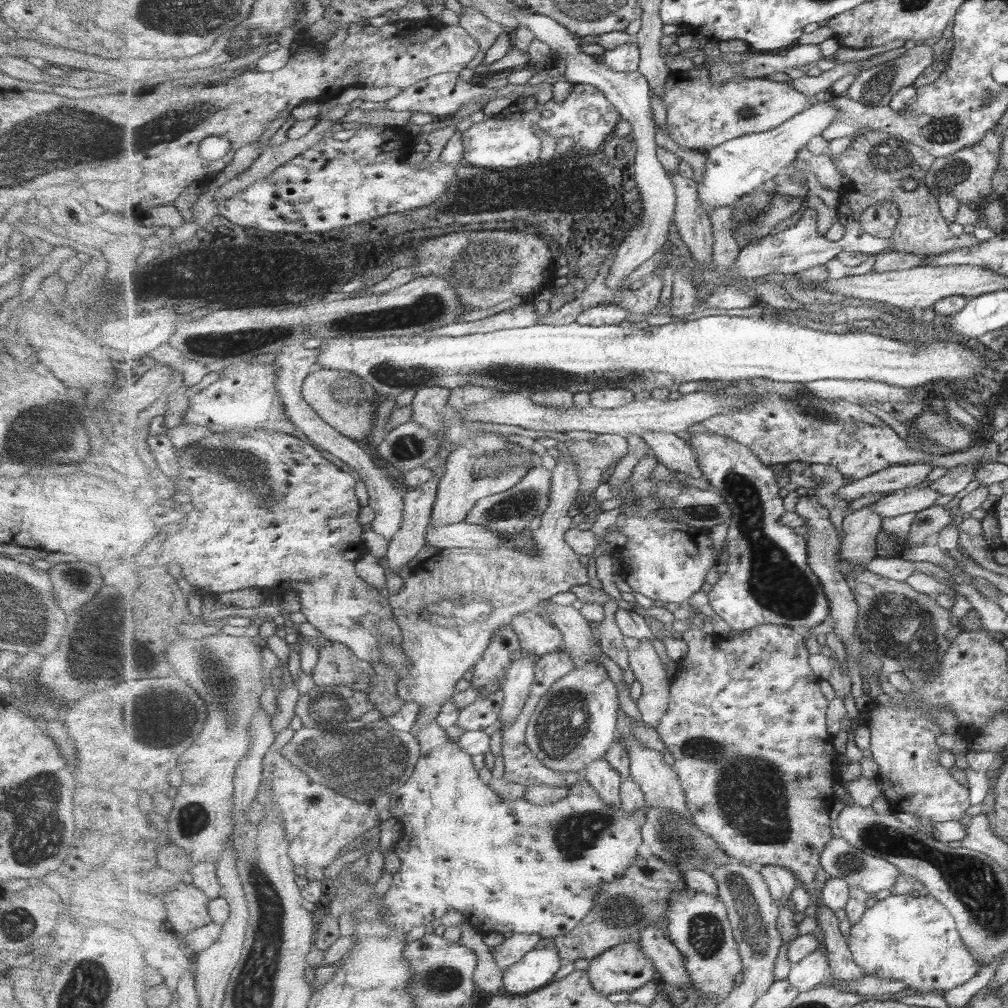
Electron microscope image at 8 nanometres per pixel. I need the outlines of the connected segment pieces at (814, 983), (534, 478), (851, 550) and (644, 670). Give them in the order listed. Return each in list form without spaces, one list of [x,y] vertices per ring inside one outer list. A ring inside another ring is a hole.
[[[817,949],[802,962],[791,965],[787,980],[800,993],[814,990],[817,986],[832,978],[828,954]]]
[[[551,463],[534,467],[527,474],[527,477],[511,491],[507,490],[502,494],[482,499],[471,510],[466,522],[476,526],[485,526],[495,531],[506,532],[512,536],[525,532],[528,528],[533,528],[537,517],[540,522],[542,515],[548,510],[552,493],[552,476]]]
[[[872,505],[847,513],[842,530],[845,536],[841,543],[841,558],[845,558],[852,566],[867,566],[877,558],[877,534],[883,530],[884,517],[876,514]]]
[[[651,640],[640,641],[639,647],[629,651],[631,669],[636,680],[642,685],[641,696],[636,704],[642,720],[655,728],[661,723],[669,707],[671,681],[667,679],[665,664],[653,648]]]

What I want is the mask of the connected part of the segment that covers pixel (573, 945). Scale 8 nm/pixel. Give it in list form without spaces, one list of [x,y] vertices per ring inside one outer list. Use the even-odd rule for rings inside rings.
[[[639,855],[625,876],[601,885],[597,904],[577,928],[554,938],[560,958],[565,963],[574,963],[575,960],[581,959],[593,960],[613,946],[625,942],[641,942],[643,930],[653,924],[659,926],[668,936],[667,914],[671,904],[669,900],[673,894],[689,889],[685,883],[684,870],[685,866],[665,861],[657,855],[651,855],[649,858]]]

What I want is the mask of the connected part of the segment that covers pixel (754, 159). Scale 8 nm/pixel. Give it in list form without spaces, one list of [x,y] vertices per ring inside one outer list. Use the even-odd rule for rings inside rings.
[[[828,97],[824,102],[815,103],[775,130],[745,135],[711,150],[707,154],[703,182],[698,183],[699,197],[705,203],[709,216],[713,209],[721,206],[735,207],[737,202],[741,201],[741,197],[770,185],[775,176],[785,173],[787,166],[797,160],[801,148],[808,148],[814,143],[822,144],[823,132],[833,124],[833,120],[837,120],[837,116],[839,109],[833,105],[831,97]]]

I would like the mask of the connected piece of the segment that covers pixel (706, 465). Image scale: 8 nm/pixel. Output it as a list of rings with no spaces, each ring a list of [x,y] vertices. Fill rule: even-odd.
[[[695,423],[687,432],[690,435],[691,446],[697,454],[699,468],[705,474],[708,483],[712,489],[718,490],[734,509],[734,518],[729,522],[726,538],[727,552],[730,555],[727,569],[708,592],[710,606],[731,627],[728,638],[763,625],[789,626],[803,631],[830,621],[831,601],[825,594],[820,578],[813,573],[808,564],[810,555],[807,536],[801,536],[792,527],[780,524],[786,512],[775,472],[749,447],[732,438],[711,433],[703,424]]]

